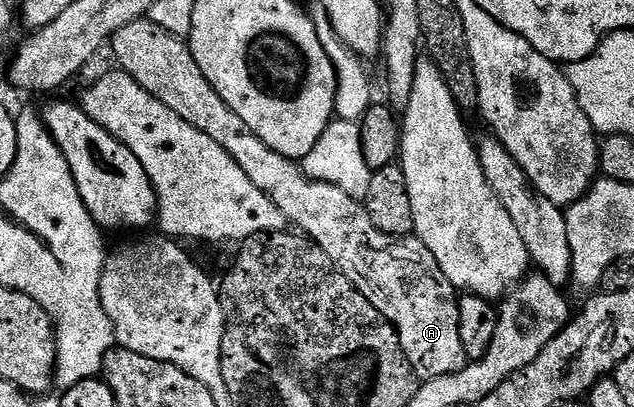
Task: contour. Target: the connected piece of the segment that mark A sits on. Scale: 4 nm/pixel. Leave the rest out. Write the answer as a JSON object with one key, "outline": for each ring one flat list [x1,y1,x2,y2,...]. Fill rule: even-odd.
{"outline":[[148,17,127,24,127,28,119,28,119,32,115,32,111,39,112,46,118,64,133,77,132,81,136,85,146,90,155,100,167,104,167,108,171,108,175,116,183,116,187,124,211,136,211,140,215,140,215,144,226,150,235,164,239,164,239,168,247,172,247,180,251,180,251,184,262,190,273,201,275,208,283,212,286,223,293,225,294,222,297,225,294,227,300,233,312,238,319,248,323,248,323,252,327,252,327,256,331,256,343,276,347,276,347,280,351,280,351,284,355,284,355,288,363,292,363,296,367,296,367,300,371,300,371,304,375,304,379,313,397,330,403,352,418,379,457,374,462,370,467,359,463,352,463,340,459,340,459,292,453,287,451,280,443,276,439,260,435,260,435,256,427,252,419,239,415,236,396,238,379,232,379,228,371,224,371,216,365,210,364,201,352,198,347,192,343,192,343,188,335,188,335,184,316,182,314,178,305,175,304,169,294,159,279,156,279,152,267,148,267,144,263,144,263,140,251,133,247,124,243,124,243,120,239,120,239,116,235,116,235,112,227,108,219,92,211,88,199,64,195,64,195,56,188,45,171,32,155,25]]}

